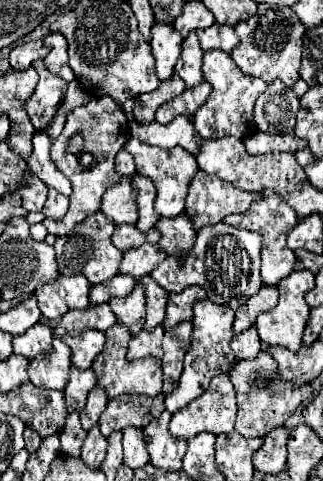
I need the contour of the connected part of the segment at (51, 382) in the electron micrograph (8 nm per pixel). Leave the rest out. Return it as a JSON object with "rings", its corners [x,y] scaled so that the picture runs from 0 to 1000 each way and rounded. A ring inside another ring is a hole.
{"rings":[[[173,701],[167,705],[167,730],[136,734],[136,738],[93,751],[93,763],[87,763],[93,792],[111,805],[198,813],[198,805],[211,796],[211,775],[223,763],[217,738],[223,738],[217,721]]]}

